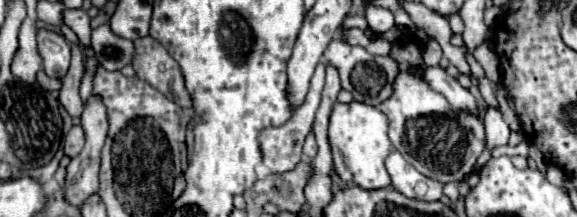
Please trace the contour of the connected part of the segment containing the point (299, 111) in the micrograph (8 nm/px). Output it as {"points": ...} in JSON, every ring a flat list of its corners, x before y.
{"points":[[320,62,316,66,316,72,312,76,310,82,310,92,304,100,304,104,300,108,296,108,294,116,288,120,288,124,282,124,278,128,264,128,264,132,260,132,260,152,262,152,262,162,270,168,270,172,288,172,292,170,300,160,302,160,302,144,306,134,312,130,314,124,314,114,320,106,320,94,324,88,324,76,326,76,326,64]]}

